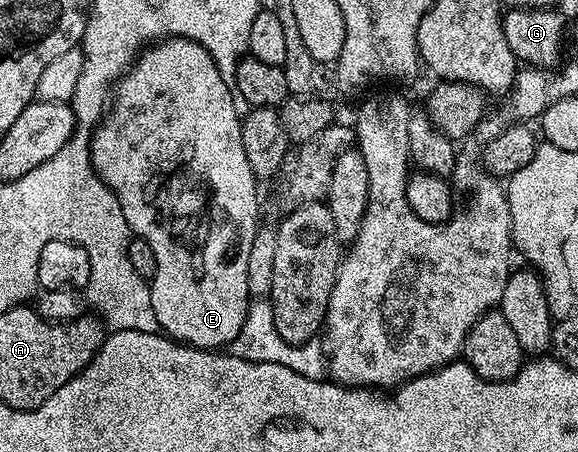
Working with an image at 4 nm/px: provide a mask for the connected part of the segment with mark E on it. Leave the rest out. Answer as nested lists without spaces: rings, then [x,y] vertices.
[[[171,37],[142,49],[129,72],[121,74],[115,85],[111,108],[106,112],[101,124],[94,129],[93,140],[89,142],[89,155],[93,158],[93,168],[119,199],[130,230],[136,236],[147,239],[147,243],[151,243],[151,251],[155,251],[157,270],[151,278],[149,294],[151,307],[155,307],[155,319],[159,319],[159,330],[163,331],[166,337],[171,337],[182,345],[191,345],[195,349],[221,351],[230,346],[235,335],[239,335],[239,331],[242,330],[251,304],[247,283],[247,261],[251,259],[251,243],[259,228],[259,220],[257,221],[259,182],[251,171],[251,163],[247,163],[247,151],[243,151],[241,117],[237,106],[233,103],[233,94],[234,90],[225,81],[225,76],[219,71],[215,59],[202,42],[192,41],[186,37]]]

